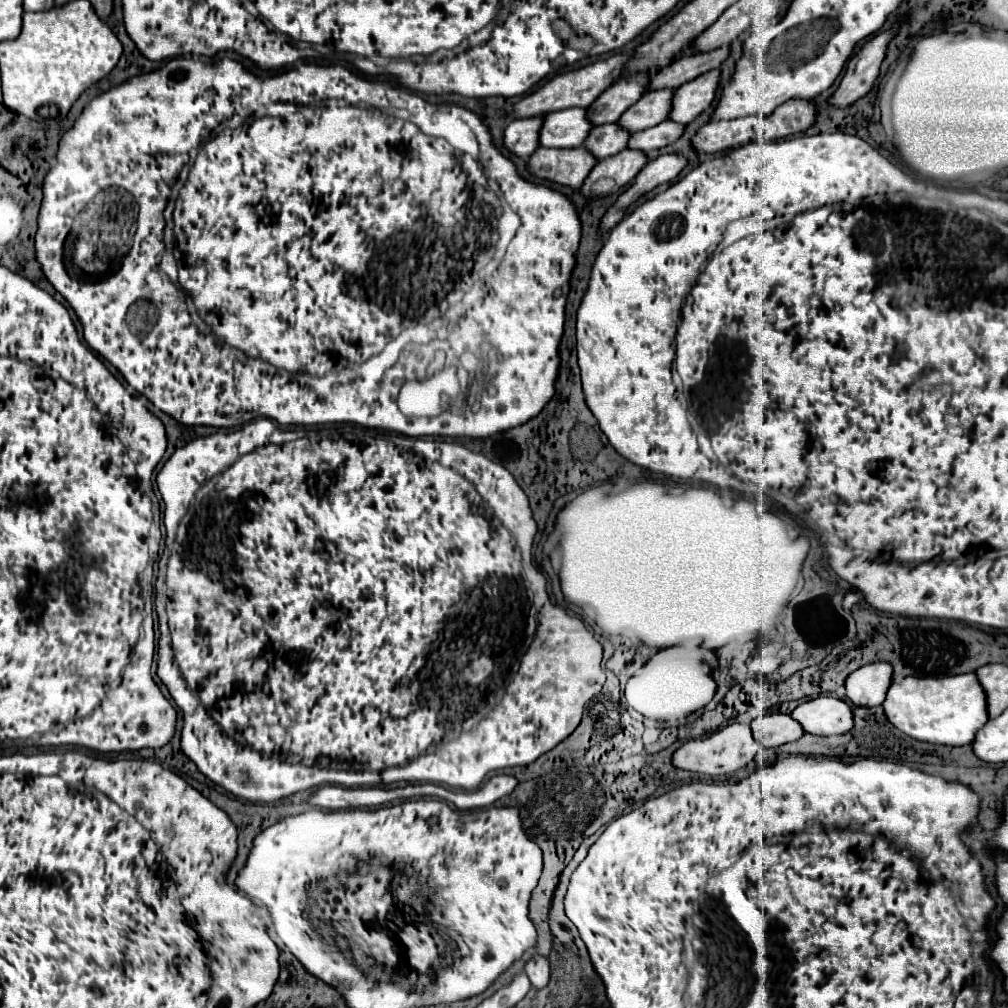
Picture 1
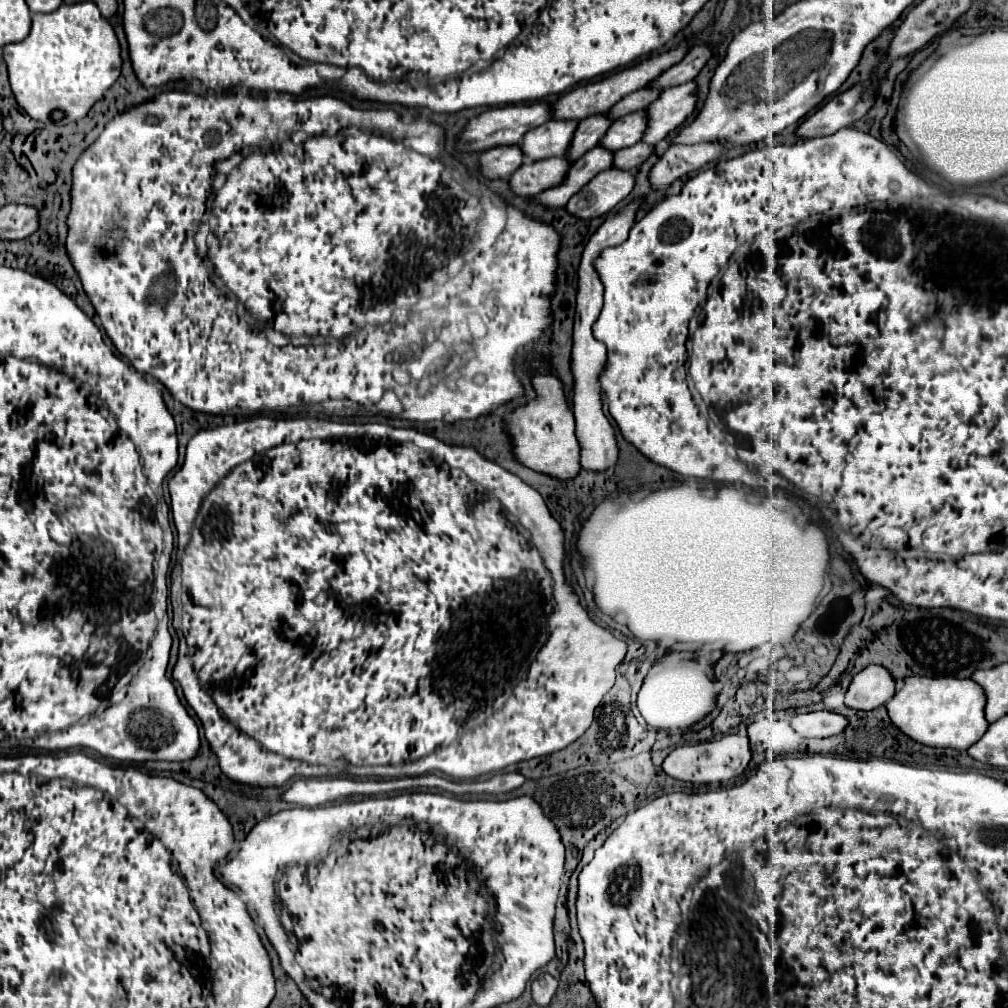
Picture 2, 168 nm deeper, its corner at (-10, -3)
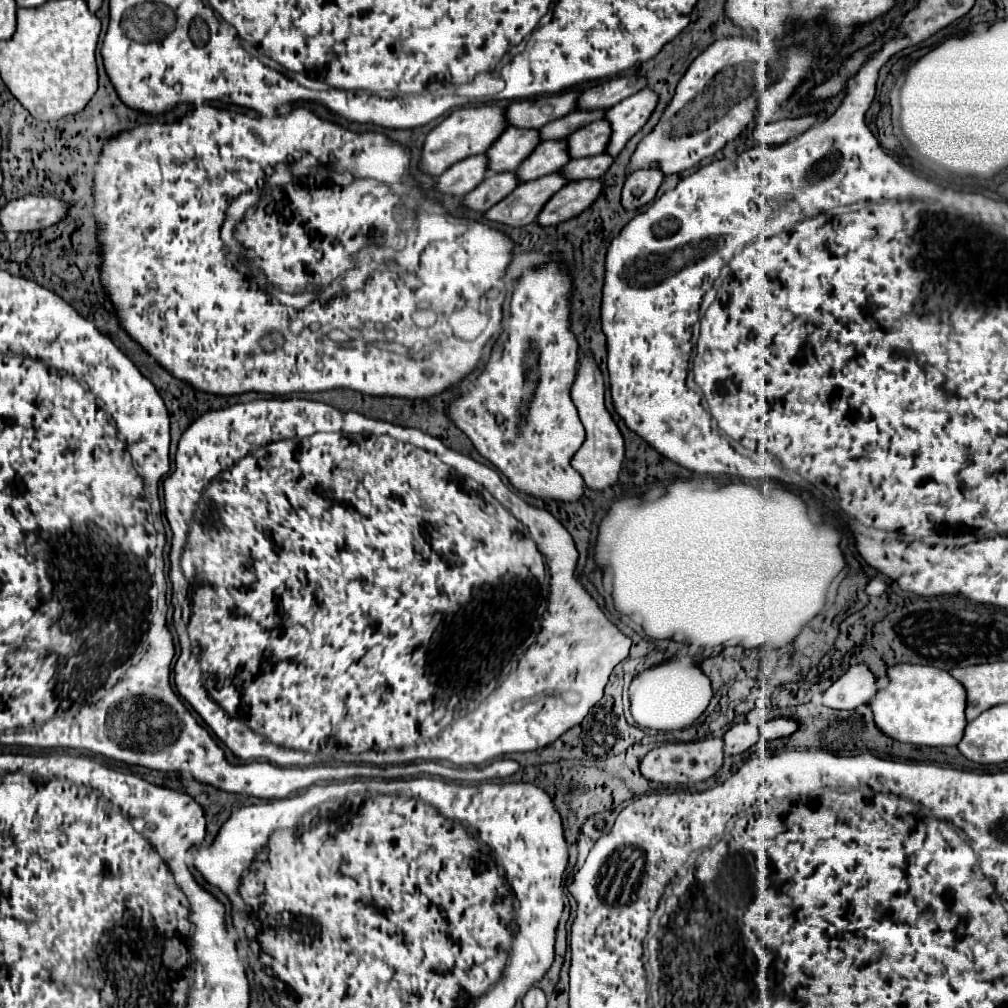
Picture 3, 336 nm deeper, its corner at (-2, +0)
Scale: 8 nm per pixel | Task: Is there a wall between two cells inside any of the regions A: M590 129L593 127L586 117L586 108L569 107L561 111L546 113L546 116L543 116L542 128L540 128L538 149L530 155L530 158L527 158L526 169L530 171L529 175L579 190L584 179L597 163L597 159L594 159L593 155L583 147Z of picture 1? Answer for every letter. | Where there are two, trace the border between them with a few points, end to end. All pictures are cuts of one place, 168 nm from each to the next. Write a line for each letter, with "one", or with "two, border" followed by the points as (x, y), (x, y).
A: two, border (539, 146), (555, 148), (582, 147)

